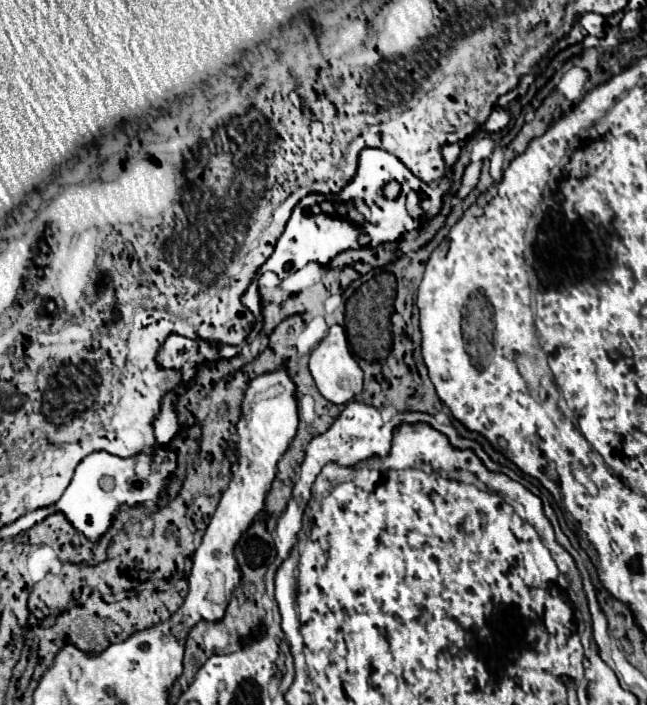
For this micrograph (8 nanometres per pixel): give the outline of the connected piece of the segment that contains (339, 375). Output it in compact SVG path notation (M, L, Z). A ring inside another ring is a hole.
M332 325L328 335L310 353L310 373L312 373L314 383L316 383L318 391L322 393L322 397L334 405L346 405L354 399L354 395L362 393L362 369L358 367L358 361L350 353L346 335L340 325Z

